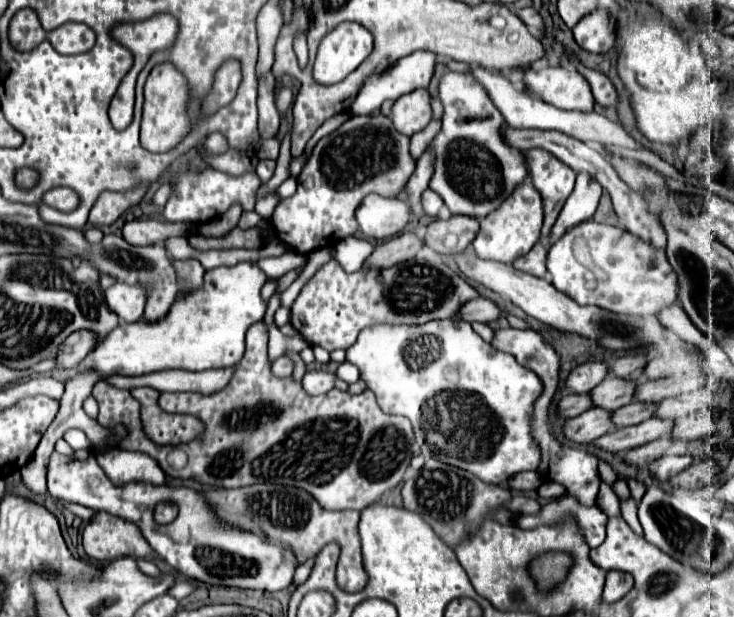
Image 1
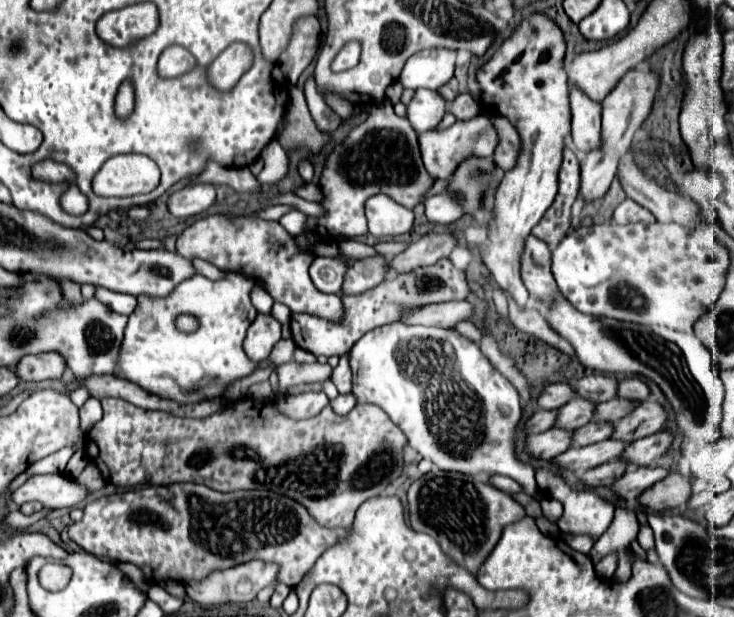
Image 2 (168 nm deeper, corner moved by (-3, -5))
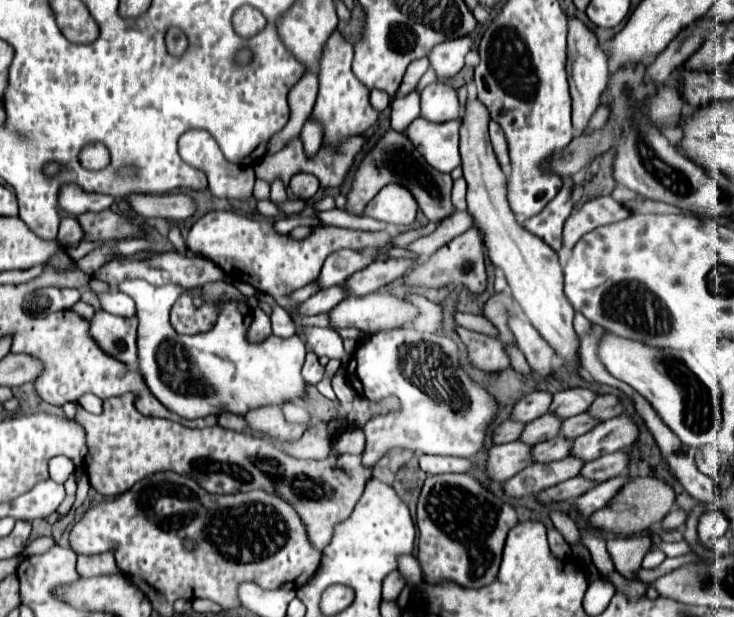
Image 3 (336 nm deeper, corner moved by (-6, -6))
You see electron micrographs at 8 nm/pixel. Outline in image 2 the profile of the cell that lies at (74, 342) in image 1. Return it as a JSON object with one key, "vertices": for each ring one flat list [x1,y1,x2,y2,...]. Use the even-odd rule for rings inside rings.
{"vertices":[[43,352,43,354,29,354,23,356,17,364,15,374,23,382,39,382,39,380,55,380,61,378,67,364,59,352]]}

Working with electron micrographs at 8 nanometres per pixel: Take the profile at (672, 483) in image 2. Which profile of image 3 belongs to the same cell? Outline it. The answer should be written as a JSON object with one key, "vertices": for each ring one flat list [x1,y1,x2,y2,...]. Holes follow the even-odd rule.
{"vertices":[[636,477,628,485,622,487,622,491,614,497,614,501,608,507,590,515,590,525,598,529,606,529,616,535,642,533,658,525,668,515,674,503,676,503,676,493,666,481,656,479,656,477]]}

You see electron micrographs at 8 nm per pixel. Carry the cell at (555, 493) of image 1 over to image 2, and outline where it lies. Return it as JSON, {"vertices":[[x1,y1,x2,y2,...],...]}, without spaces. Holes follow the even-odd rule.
{"vertices":[[543,498,543,500,541,500,541,508,543,508,543,516,545,516,549,522,553,522,553,524,557,524,557,520,559,520,561,514,563,514,563,506,561,506,557,500,553,500,553,498]]}

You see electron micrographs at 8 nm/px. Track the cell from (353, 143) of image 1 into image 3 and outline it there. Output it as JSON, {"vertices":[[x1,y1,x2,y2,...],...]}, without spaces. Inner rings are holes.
{"vertices":[[388,127,384,131,384,135,364,153,364,157,354,173,354,179,352,179,352,187,350,187,348,201,346,201,346,211,352,215,362,215,366,205,372,201,372,197,384,185,390,185,390,183,398,183,398,185,406,187,416,197,418,207,430,221,442,221,454,213,454,207,450,203,452,177,448,173,440,173,440,171,432,169,424,161,424,157,414,149,410,137,406,133,394,131,392,127]]}

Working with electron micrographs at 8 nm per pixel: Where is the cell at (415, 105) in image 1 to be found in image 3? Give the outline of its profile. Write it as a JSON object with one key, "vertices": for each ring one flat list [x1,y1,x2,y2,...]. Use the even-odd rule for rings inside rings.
{"vertices":[[432,83,420,93,422,117,432,123,458,119,458,97,448,83]]}

